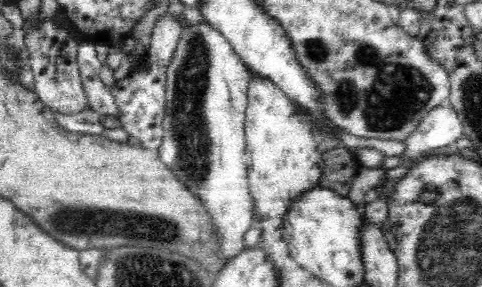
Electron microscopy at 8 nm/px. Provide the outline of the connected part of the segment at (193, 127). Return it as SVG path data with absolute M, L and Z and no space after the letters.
M185 21L177 49L166 69L165 111L161 127L163 137L158 147L161 161L171 167L181 183L204 203L219 236L220 252L229 261L247 247L245 233L252 227L253 202L250 196L248 169L245 165L245 112L248 106L249 73L241 58L234 52L220 31L206 24L188 25Z

